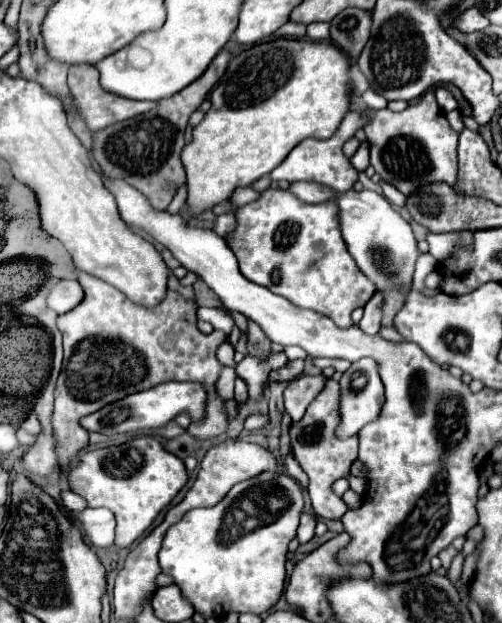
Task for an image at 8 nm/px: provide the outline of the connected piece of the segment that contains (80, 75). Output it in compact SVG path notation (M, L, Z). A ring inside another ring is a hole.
M74 65L68 73L68 87L78 103L80 115L90 131L110 127L110 91L104 91L98 81L98 69L90 65Z

